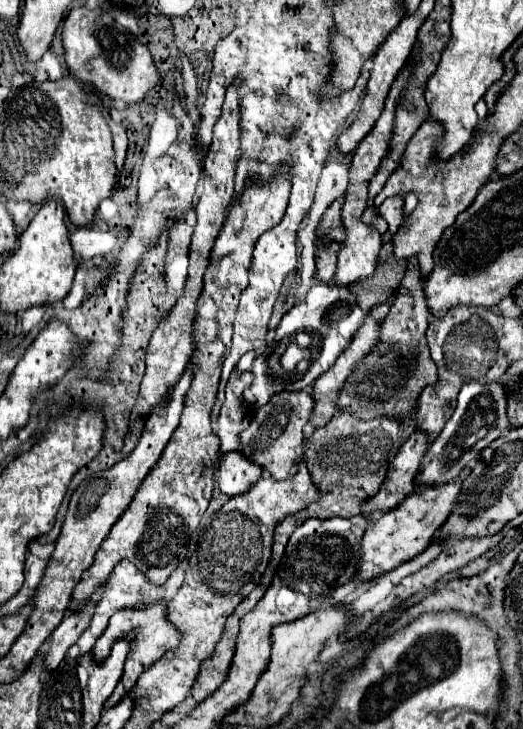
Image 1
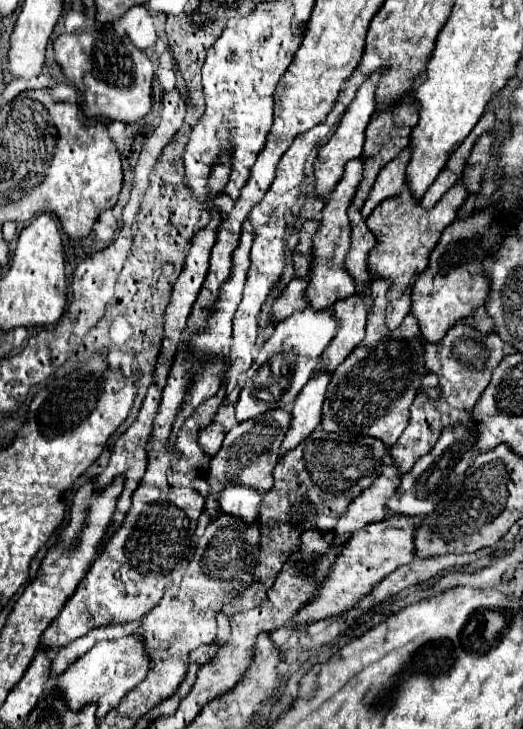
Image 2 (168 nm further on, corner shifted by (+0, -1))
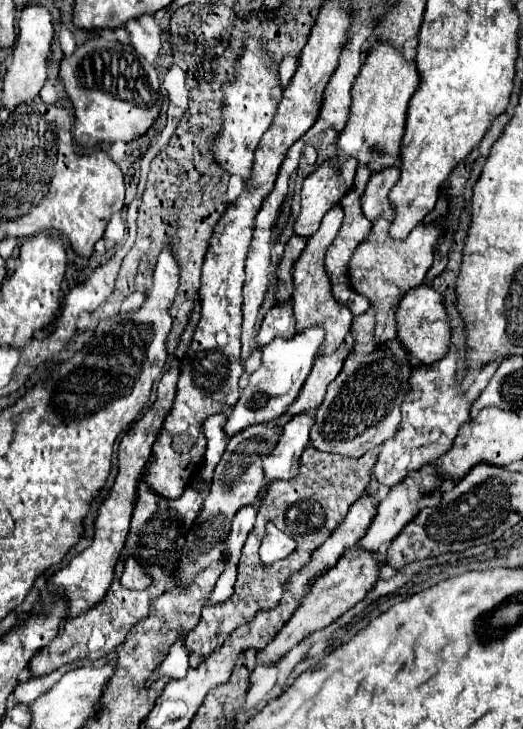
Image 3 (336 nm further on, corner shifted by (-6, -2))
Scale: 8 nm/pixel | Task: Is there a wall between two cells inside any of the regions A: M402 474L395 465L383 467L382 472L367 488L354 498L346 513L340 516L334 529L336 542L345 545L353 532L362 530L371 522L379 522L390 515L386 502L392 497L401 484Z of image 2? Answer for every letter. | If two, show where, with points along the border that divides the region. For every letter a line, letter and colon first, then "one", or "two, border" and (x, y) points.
A: one

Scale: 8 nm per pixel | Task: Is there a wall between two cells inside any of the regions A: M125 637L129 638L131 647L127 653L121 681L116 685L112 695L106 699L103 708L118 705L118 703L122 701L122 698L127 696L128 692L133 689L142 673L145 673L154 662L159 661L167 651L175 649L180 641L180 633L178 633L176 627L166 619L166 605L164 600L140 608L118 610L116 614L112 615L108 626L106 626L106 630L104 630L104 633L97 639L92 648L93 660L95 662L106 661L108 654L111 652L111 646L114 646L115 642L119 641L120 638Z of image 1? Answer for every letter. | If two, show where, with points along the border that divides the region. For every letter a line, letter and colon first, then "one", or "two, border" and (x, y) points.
A: one

